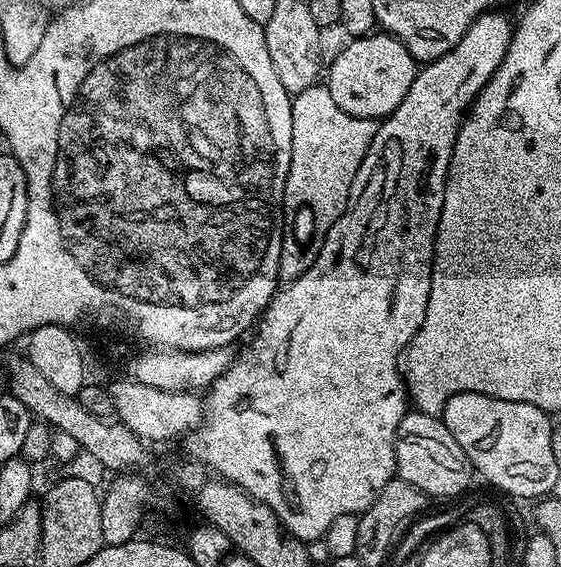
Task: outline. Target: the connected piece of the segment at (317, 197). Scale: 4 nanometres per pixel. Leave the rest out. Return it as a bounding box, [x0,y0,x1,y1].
[280,84,380,283]

